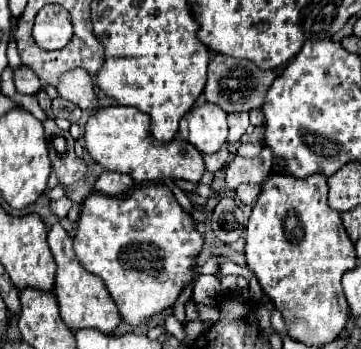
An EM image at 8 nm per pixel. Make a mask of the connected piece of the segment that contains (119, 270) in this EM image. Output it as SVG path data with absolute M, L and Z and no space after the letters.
M139 185L125 197L111 197L103 193L91 193L83 201L83 209L77 221L77 231L73 237L73 249L81 265L103 279L109 289L123 321L129 325L145 323L151 315L169 309L181 289L193 279L193 263L201 253L203 235L191 223L191 217L181 209L173 191L165 185Z

